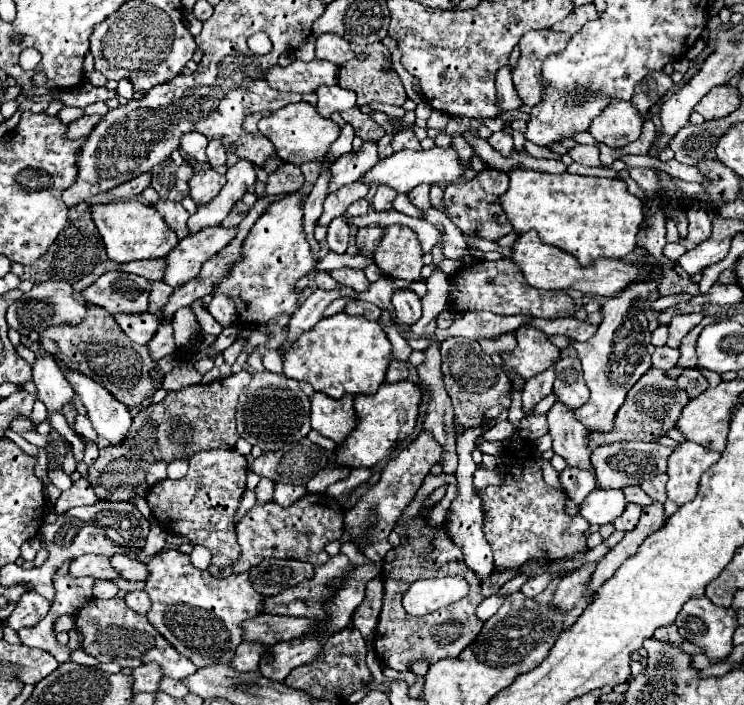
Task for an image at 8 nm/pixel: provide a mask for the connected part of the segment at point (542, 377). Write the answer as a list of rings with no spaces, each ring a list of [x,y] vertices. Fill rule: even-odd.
[[[550,366],[546,372],[540,372],[538,376],[532,376],[526,380],[526,386],[522,390],[522,408],[524,414],[530,416],[534,412],[534,406],[548,394],[552,394],[554,388],[554,366]]]

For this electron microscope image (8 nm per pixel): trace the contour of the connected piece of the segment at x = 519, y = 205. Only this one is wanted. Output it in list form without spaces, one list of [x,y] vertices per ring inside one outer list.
[[[512,170],[510,186],[500,204],[516,232],[536,230],[540,240],[558,246],[578,258],[582,266],[598,258],[620,260],[636,248],[636,234],[644,220],[644,204],[628,192],[624,180],[578,176],[578,174],[544,174],[534,170]]]

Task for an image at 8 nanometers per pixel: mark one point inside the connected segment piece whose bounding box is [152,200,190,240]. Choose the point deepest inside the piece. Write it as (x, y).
(175, 215)

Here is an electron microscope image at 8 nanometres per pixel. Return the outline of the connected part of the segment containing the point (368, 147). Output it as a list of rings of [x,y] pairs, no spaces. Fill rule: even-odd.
[[[372,140],[364,142],[358,152],[352,150],[346,156],[338,158],[330,168],[332,176],[334,176],[330,182],[330,192],[336,192],[346,184],[358,182],[358,178],[362,174],[366,174],[378,160],[380,160],[378,158],[378,142],[372,142]]]

